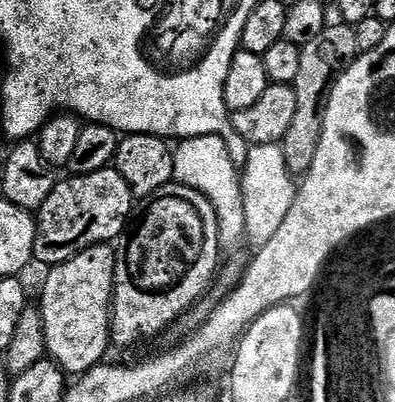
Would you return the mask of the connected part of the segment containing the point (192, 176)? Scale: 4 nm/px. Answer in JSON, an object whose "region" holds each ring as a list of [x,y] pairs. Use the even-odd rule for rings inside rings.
{"region":[[[214,135],[188,137],[179,145],[182,146],[174,149],[174,181],[200,191],[200,195],[210,200],[218,220],[218,244],[223,250],[234,249],[240,243],[242,245],[246,229],[240,169],[233,165],[224,139]]]}

